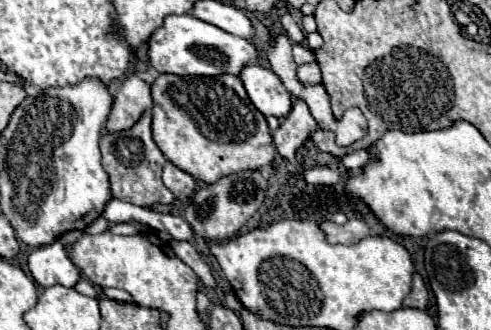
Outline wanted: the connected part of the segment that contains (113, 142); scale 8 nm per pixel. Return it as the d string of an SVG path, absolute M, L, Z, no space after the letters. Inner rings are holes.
M146 111L140 121L122 133L106 133L100 139L100 151L102 151L102 167L106 169L112 185L112 195L120 201L128 201L134 205L152 205L152 203L174 203L174 195L162 185L162 167L166 159L162 157L162 151L152 139L152 113Z

